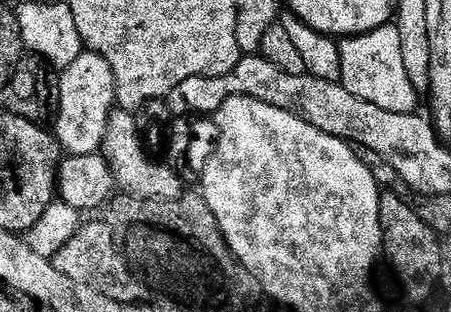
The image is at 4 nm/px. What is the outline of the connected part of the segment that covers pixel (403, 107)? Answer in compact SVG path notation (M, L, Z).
M390 23L373 29L370 33L358 33L340 42L341 78L339 83L351 95L375 103L392 113L411 113L418 107L419 94L409 81L403 63L402 44L396 24Z

